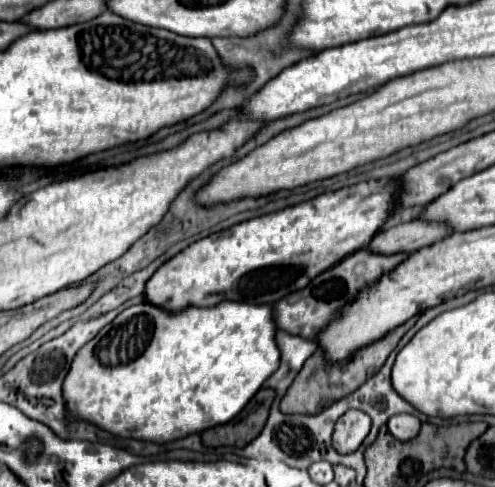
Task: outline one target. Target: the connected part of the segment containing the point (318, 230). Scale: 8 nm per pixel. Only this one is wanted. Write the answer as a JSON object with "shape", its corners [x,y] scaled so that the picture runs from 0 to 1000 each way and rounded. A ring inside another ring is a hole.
{"shape":[[[768,366],[743,370],[691,390],[646,398],[630,411],[485,456],[461,472],[432,476],[376,513],[356,522],[347,534],[327,542],[295,583],[295,616],[303,624],[364,637],[372,628],[432,628],[444,616],[485,616],[509,624],[558,624],[586,600],[618,591],[646,559],[683,542],[711,517],[739,509],[752,489],[772,472],[784,448],[796,444],[812,402],[812,366]]]}

